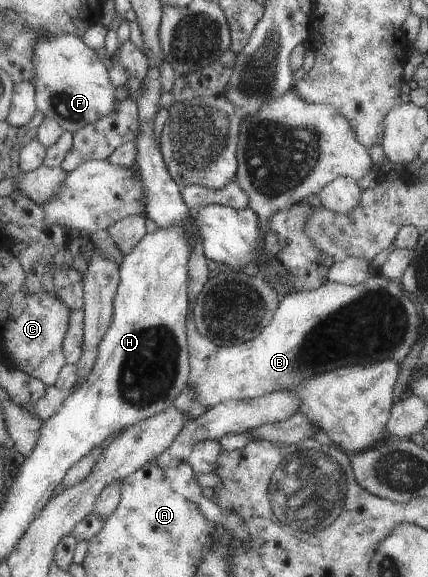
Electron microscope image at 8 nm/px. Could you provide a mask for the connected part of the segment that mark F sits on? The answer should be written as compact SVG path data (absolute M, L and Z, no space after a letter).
M70 34L48 36L38 40L32 52L36 77L31 83L34 86L36 112L55 121L62 132L73 135L116 109L116 87L109 83L104 60L93 49L86 47L80 38Z

